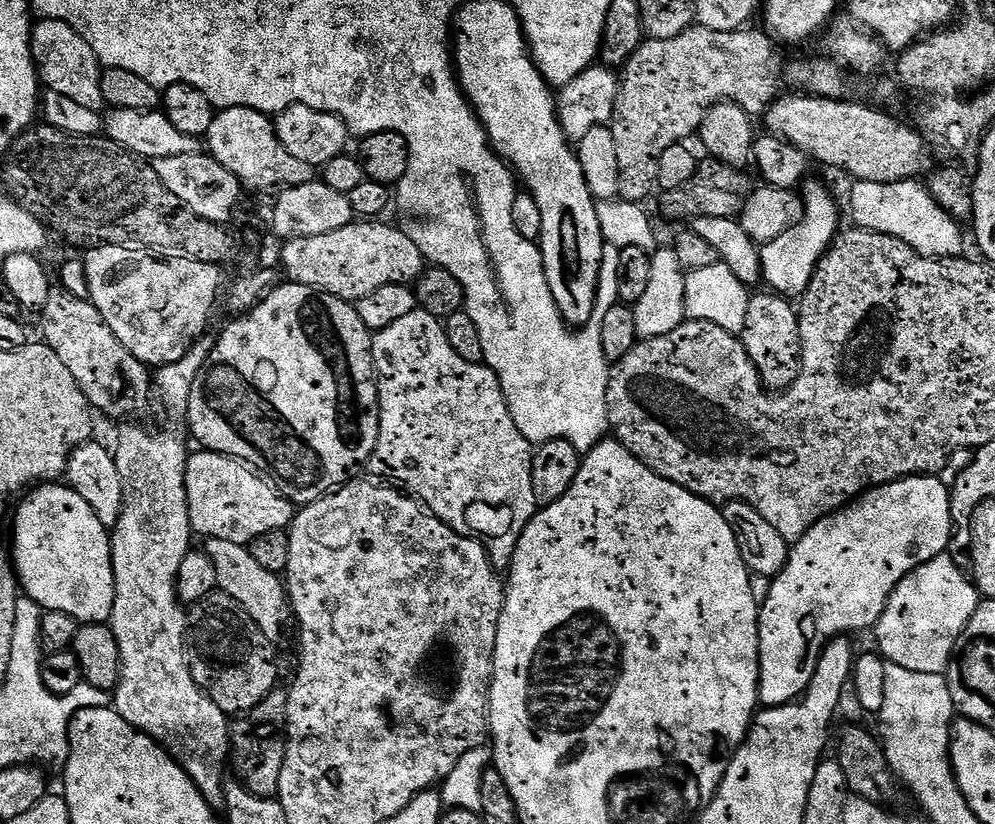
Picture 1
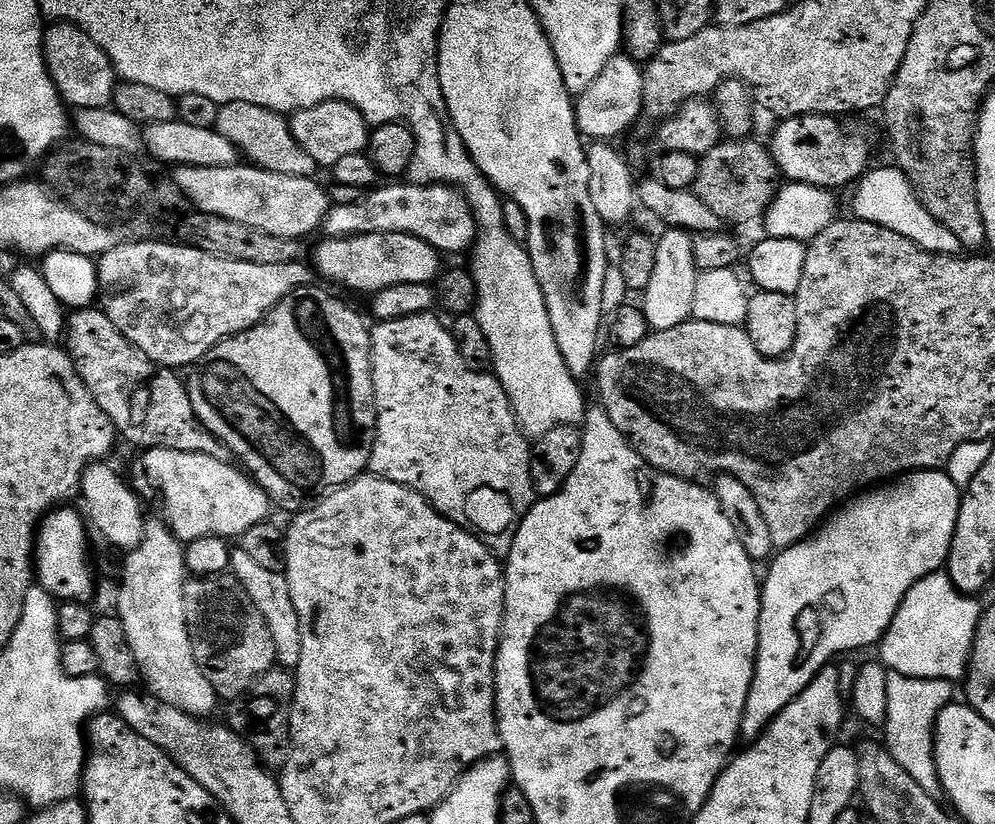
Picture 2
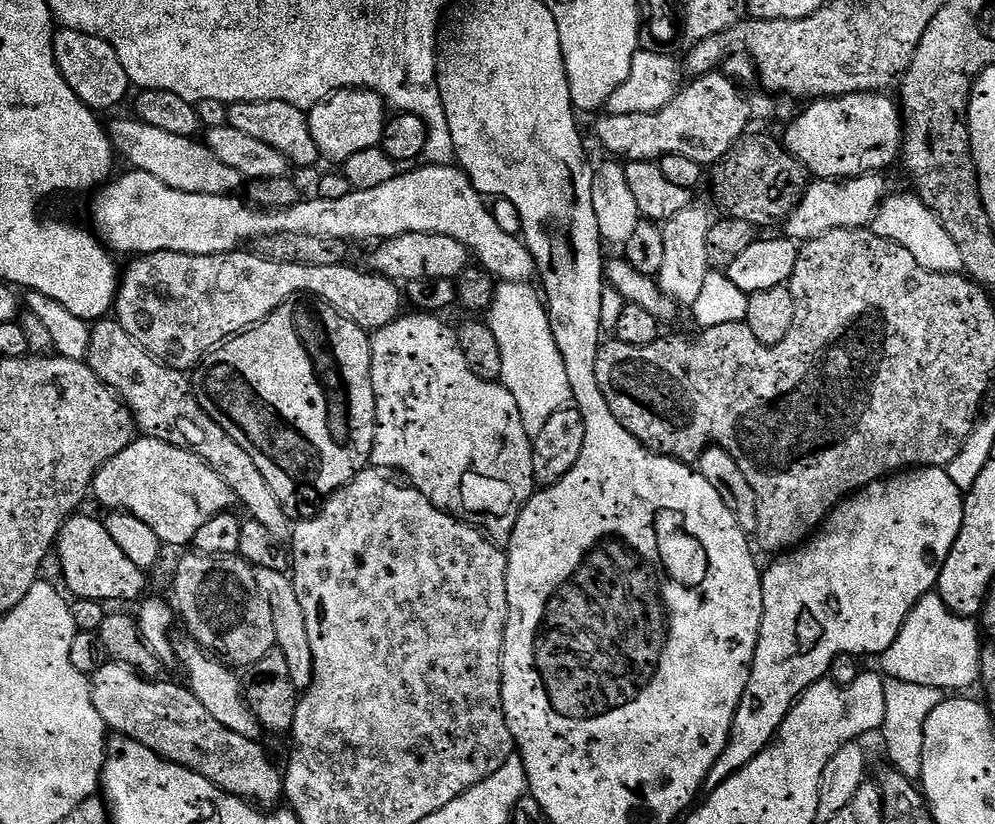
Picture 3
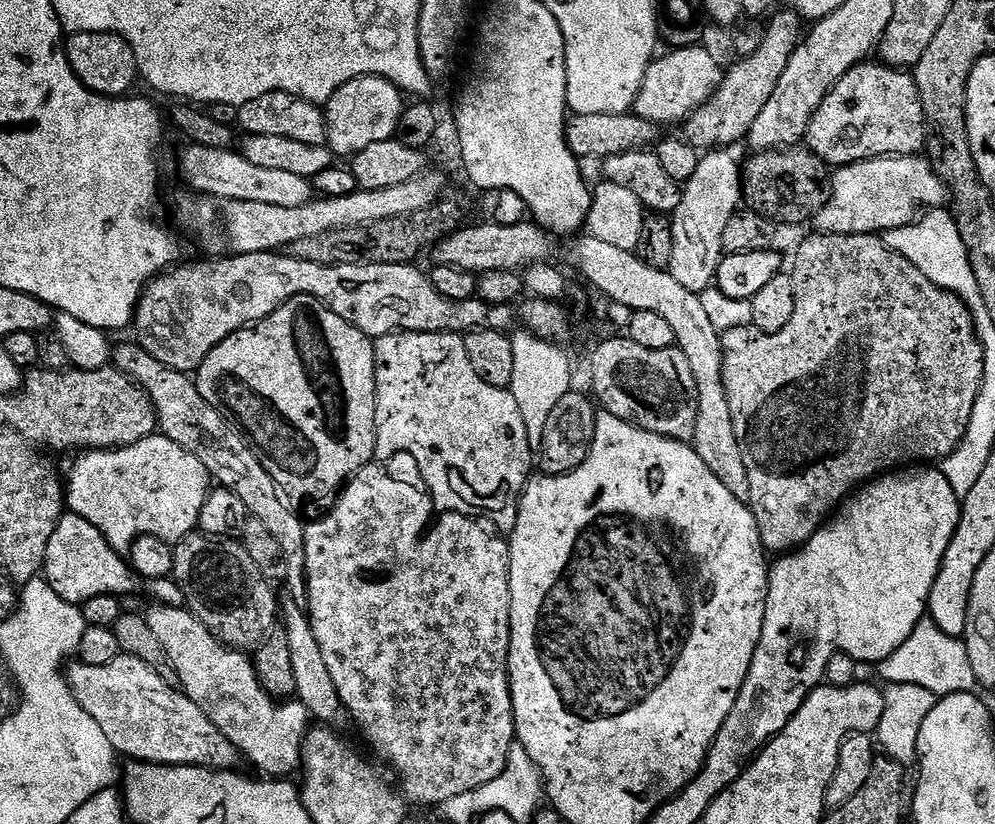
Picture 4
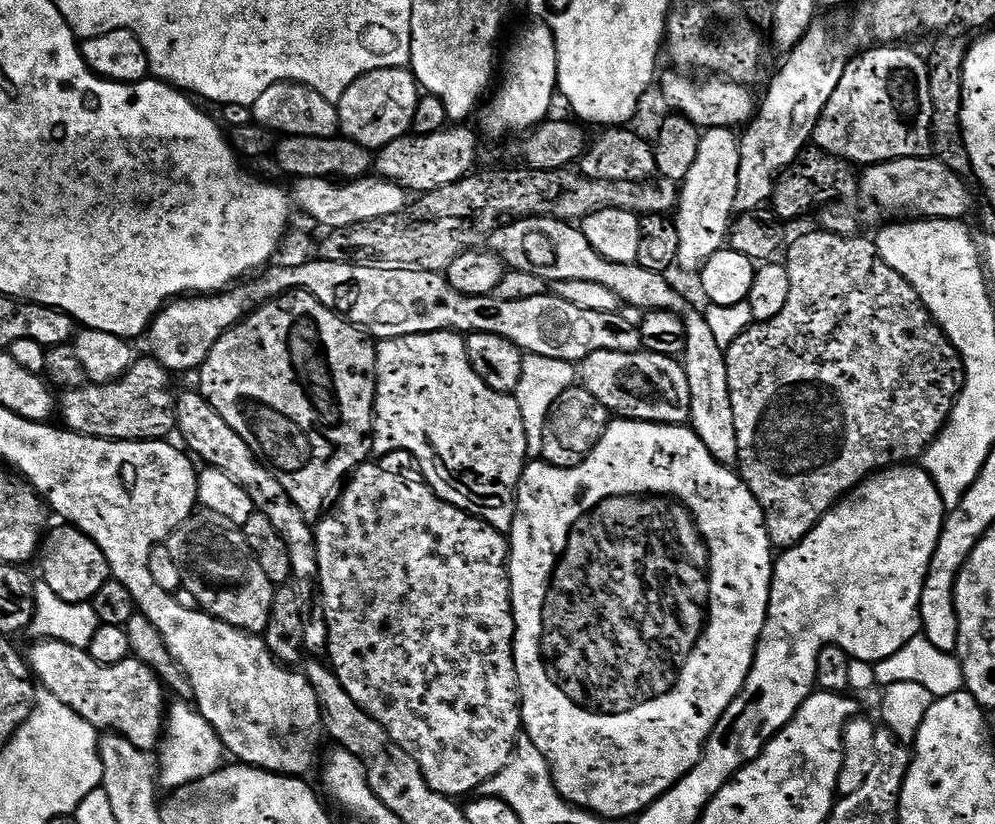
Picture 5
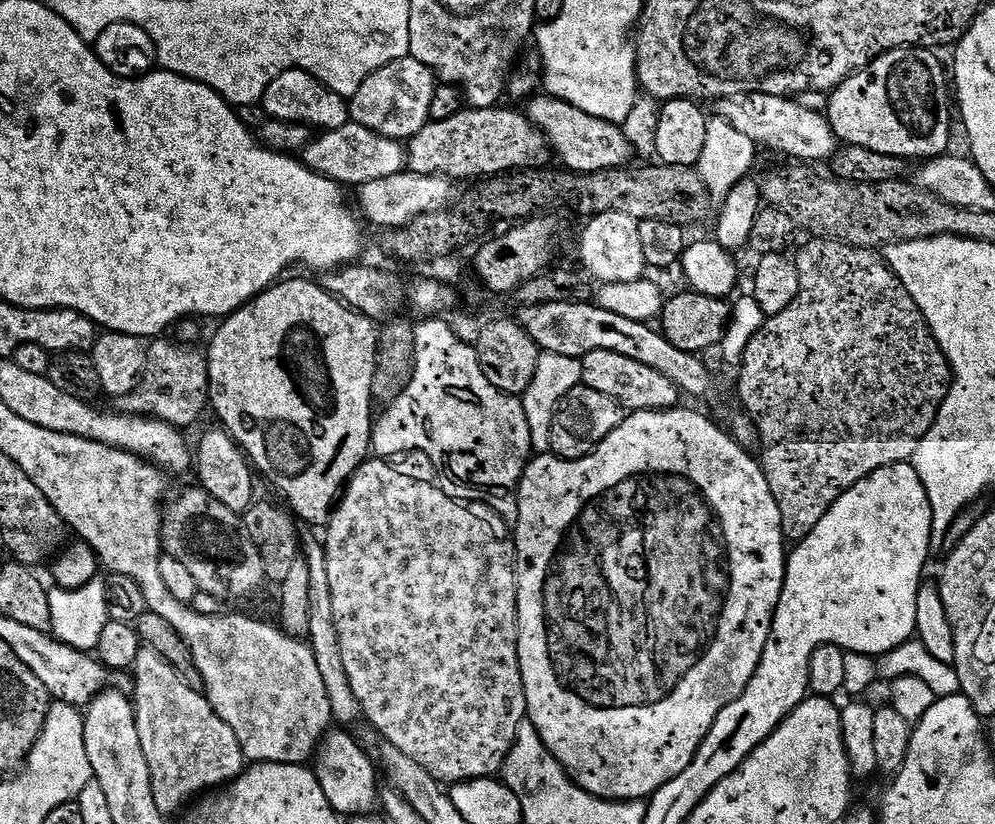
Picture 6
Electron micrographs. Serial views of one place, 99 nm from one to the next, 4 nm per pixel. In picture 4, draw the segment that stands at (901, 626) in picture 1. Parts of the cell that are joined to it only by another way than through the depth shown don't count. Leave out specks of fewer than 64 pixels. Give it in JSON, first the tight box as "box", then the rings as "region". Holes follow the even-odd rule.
{"box":[878,618,977,698],"region":[[[931,618],[920,620],[918,626],[914,626],[914,634],[910,634],[910,638],[906,638],[906,642],[902,642],[902,646],[890,654],[890,658],[880,661],[878,676],[888,684],[922,686],[938,698],[959,692],[972,692],[977,687],[974,666],[970,666],[963,639],[942,634],[942,630],[938,630]]]}

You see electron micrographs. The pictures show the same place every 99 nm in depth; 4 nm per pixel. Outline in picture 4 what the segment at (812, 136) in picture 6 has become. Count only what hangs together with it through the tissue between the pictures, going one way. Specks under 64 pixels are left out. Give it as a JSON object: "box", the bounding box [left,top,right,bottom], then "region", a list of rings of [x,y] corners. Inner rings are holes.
{"box":[635,47,722,126],"region":[[[700,47],[674,48],[665,51],[665,56],[660,54],[653,59],[636,95],[635,115],[657,126],[678,124],[716,95],[716,87],[722,79],[722,67],[706,49]]]}

